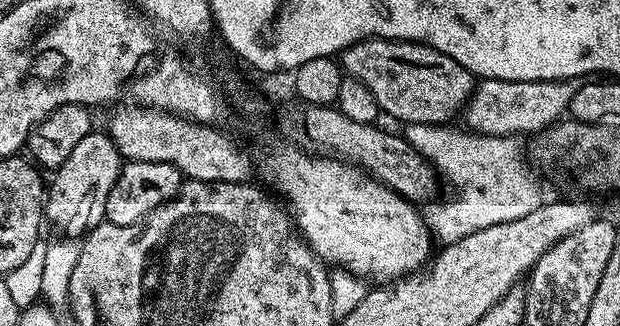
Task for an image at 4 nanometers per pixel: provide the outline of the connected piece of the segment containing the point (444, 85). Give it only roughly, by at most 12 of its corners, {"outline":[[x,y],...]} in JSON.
{"outline":[[365,38],[341,55],[399,124],[447,124],[477,82],[419,42]]}

